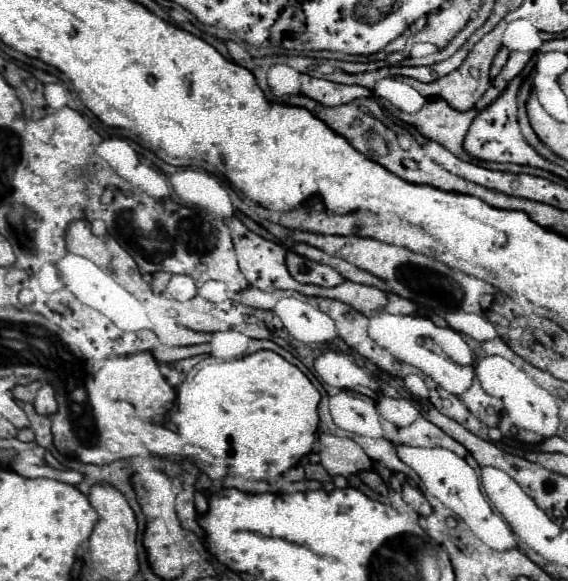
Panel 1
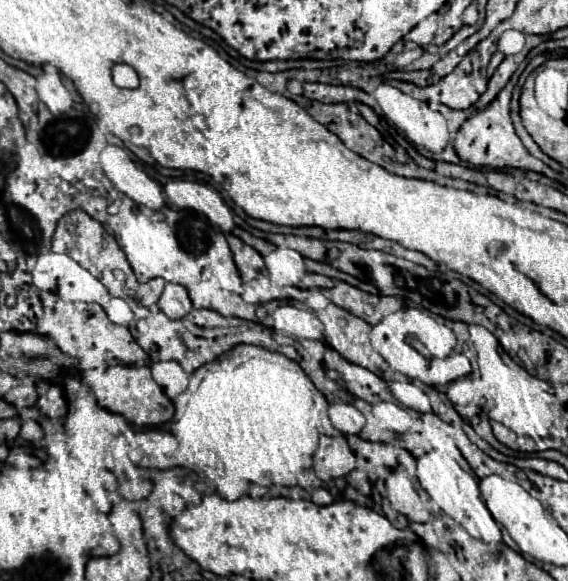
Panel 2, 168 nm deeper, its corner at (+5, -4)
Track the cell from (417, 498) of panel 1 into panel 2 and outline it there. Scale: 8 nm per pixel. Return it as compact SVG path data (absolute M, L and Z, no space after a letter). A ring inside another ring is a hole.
M404 466L390 470L386 478L386 496L390 500L392 510L404 514L412 522L428 522L430 512L424 508L408 472Z

